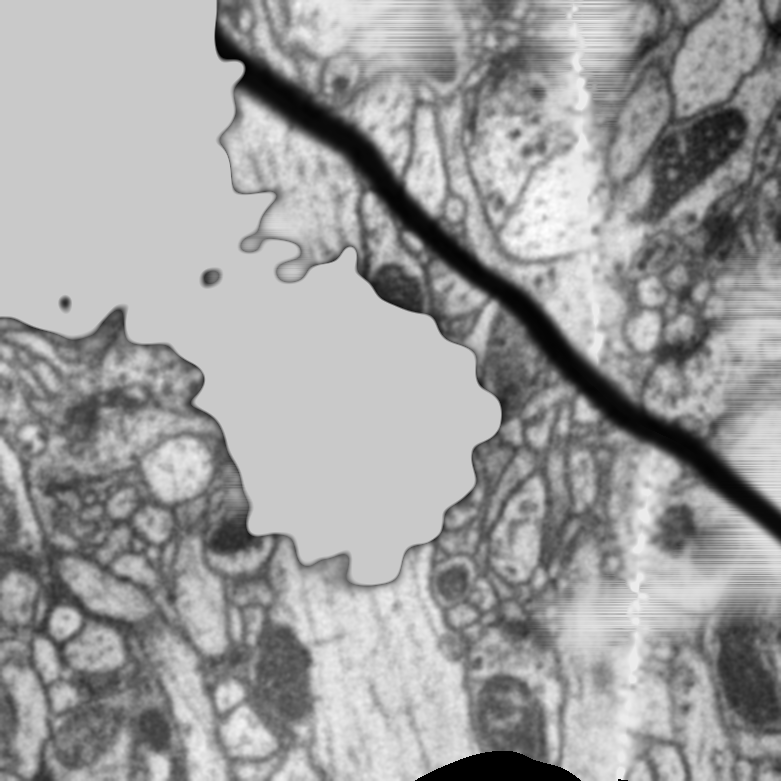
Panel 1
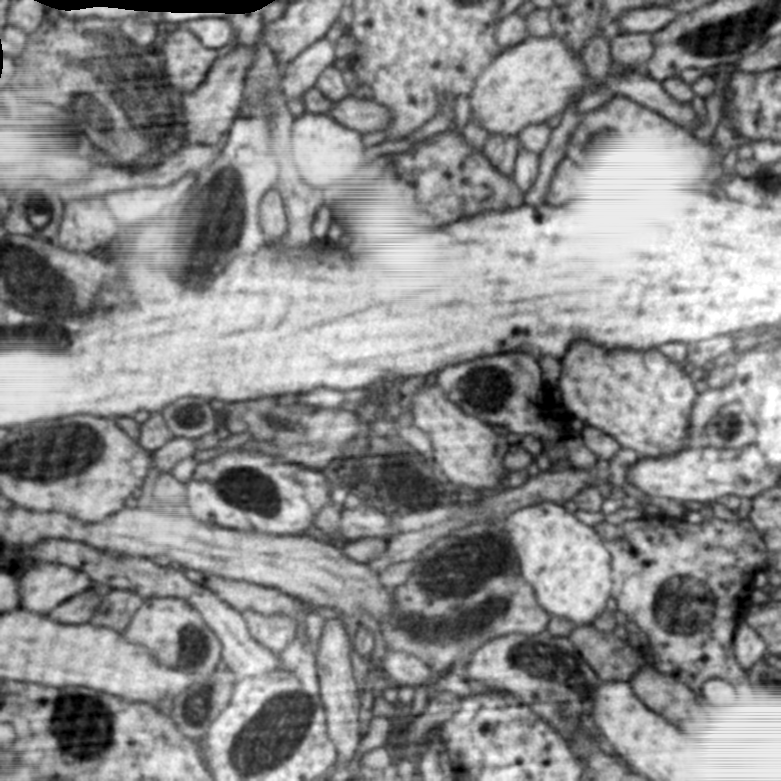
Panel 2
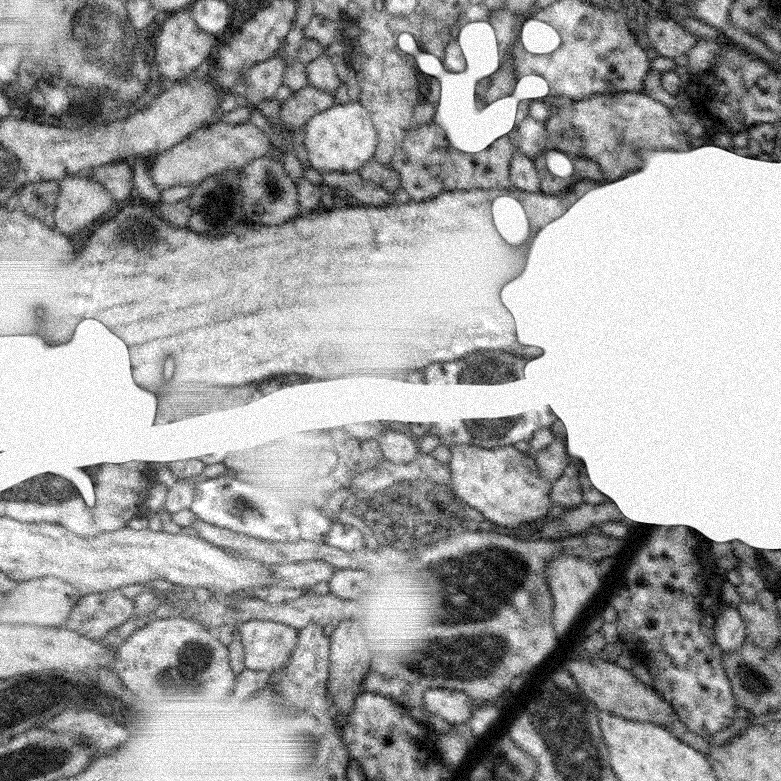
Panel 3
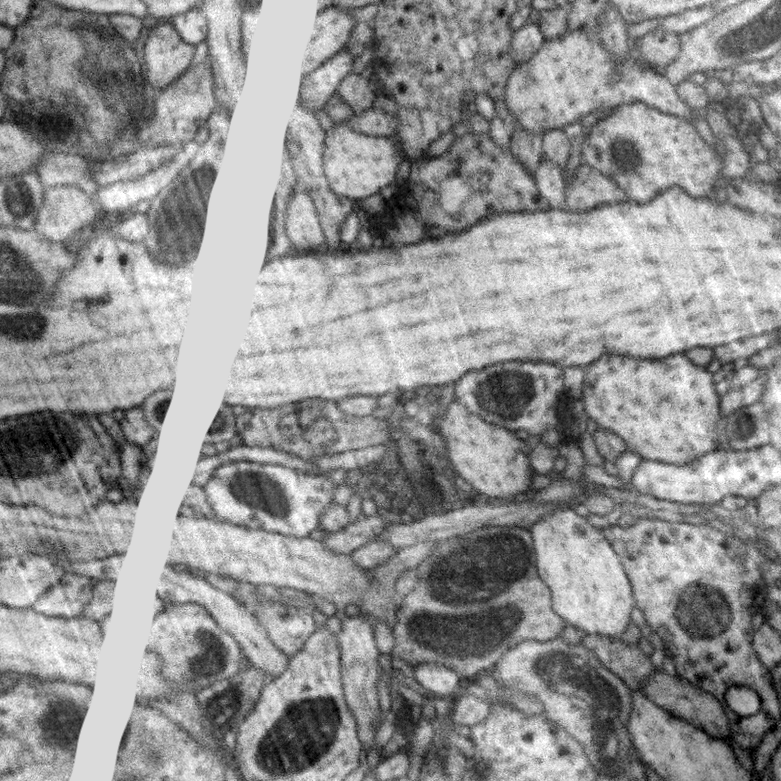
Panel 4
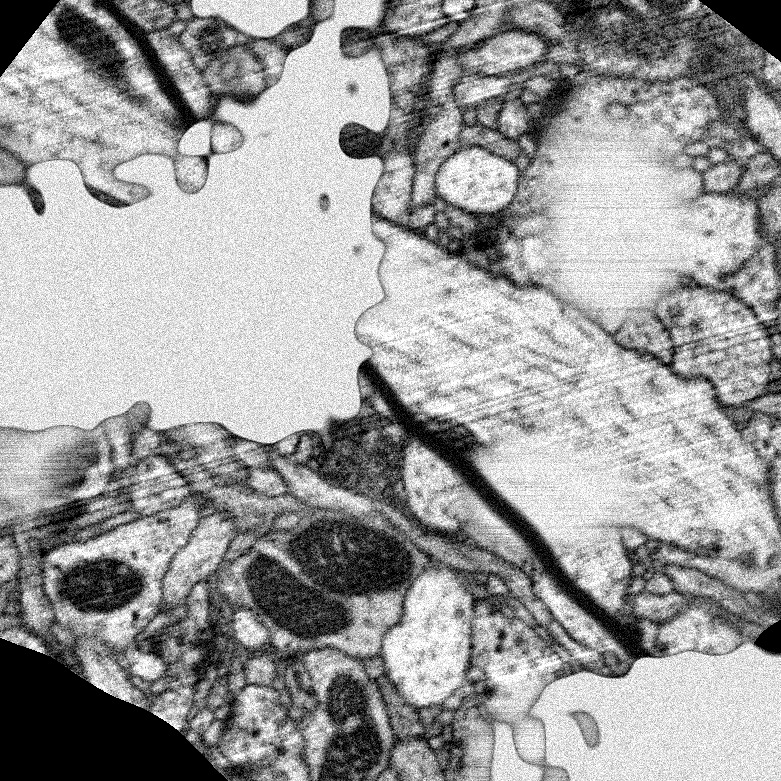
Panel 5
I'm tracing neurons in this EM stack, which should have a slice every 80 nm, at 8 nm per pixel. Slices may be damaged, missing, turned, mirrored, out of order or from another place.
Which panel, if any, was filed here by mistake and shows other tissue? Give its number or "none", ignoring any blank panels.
none

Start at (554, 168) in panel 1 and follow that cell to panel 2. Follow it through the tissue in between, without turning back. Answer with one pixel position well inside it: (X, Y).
(569, 567)

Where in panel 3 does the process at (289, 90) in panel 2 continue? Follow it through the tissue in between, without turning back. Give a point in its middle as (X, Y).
(265, 77)

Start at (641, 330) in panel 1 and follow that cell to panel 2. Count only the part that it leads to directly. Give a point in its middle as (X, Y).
(405, 670)

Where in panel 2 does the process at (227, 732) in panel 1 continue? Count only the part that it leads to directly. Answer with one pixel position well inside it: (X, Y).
(87, 223)

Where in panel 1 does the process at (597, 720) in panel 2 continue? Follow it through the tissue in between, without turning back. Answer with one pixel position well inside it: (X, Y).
(718, 49)

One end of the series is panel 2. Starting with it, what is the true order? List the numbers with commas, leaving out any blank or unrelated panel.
2, 4, 5, 3, 1

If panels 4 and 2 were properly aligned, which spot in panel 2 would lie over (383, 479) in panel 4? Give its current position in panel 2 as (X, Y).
(366, 475)

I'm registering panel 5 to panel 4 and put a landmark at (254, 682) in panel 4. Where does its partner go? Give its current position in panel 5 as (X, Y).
(98, 515)

